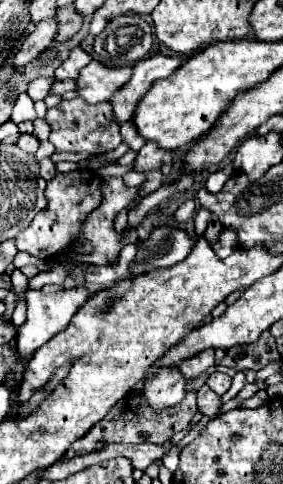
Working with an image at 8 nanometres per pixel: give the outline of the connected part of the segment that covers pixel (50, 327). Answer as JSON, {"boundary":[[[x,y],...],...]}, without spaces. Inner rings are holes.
{"boundary":[[[76,286],[76,288],[68,288],[68,290],[60,290],[54,294],[42,294],[40,290],[30,290],[26,292],[26,306],[28,306],[28,318],[26,322],[20,326],[18,330],[18,350],[22,356],[32,354],[34,350],[38,350],[42,344],[46,344],[50,338],[54,338],[58,332],[62,332],[72,316],[78,312],[80,306],[84,306],[84,302],[90,298],[92,294],[88,292],[88,288]]]}

